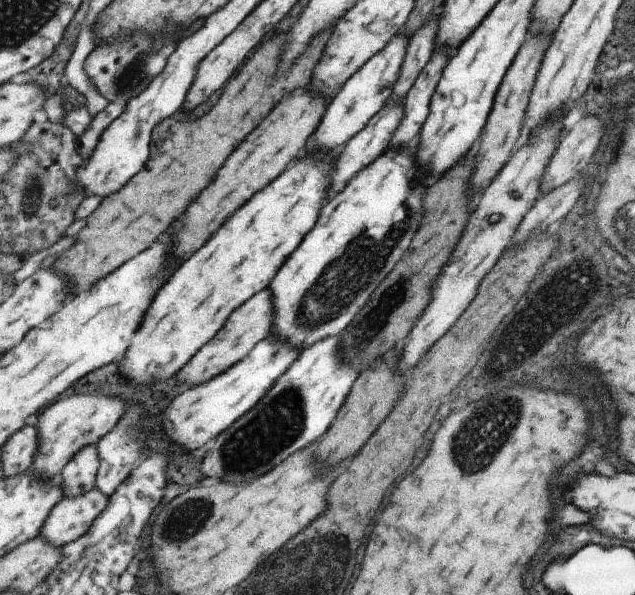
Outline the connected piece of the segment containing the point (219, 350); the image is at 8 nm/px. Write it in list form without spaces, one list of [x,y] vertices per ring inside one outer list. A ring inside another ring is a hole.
[[[271,289],[255,294],[251,302],[245,302],[235,314],[231,316],[231,322],[219,332],[219,338],[215,342],[203,346],[203,350],[195,355],[195,362],[186,364],[181,372],[175,377],[176,382],[186,389],[205,385],[206,382],[213,381],[215,377],[229,370],[232,366],[242,361],[263,339],[270,336],[274,325],[274,298]]]

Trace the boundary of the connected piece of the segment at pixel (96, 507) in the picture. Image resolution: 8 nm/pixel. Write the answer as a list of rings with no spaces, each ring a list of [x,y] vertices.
[[[97,488],[77,498],[63,497],[47,517],[41,537],[59,548],[79,540],[109,504],[110,498]]]

